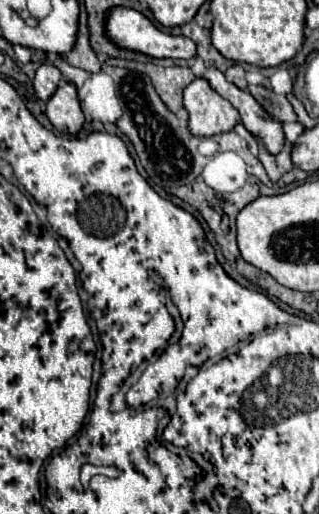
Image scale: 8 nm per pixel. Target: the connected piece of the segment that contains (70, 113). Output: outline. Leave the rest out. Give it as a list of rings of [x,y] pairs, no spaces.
[[[61,81],[55,95],[47,101],[47,117],[59,131],[69,131],[69,135],[77,135],[81,131],[85,117],[79,107],[75,85]]]

